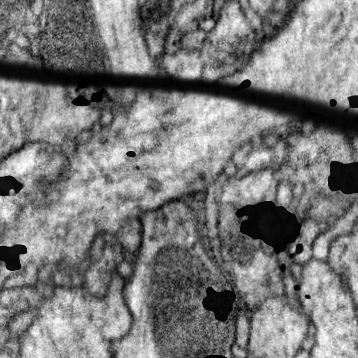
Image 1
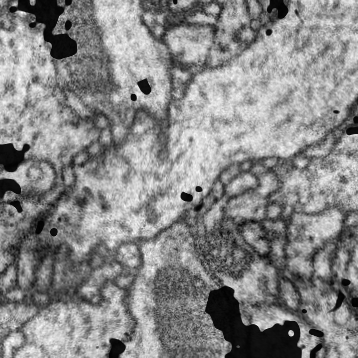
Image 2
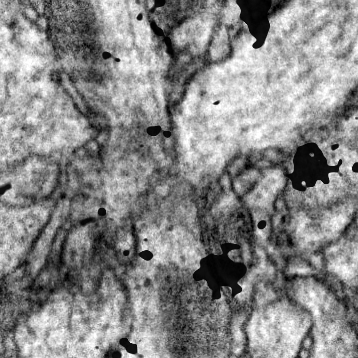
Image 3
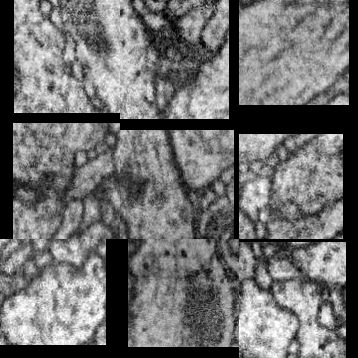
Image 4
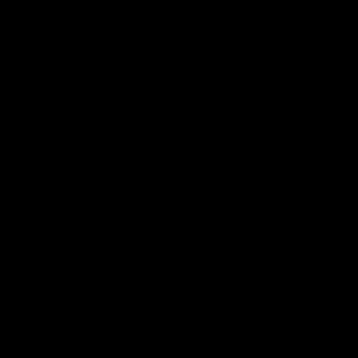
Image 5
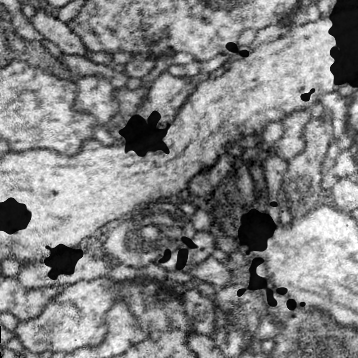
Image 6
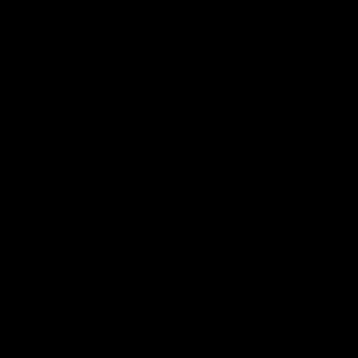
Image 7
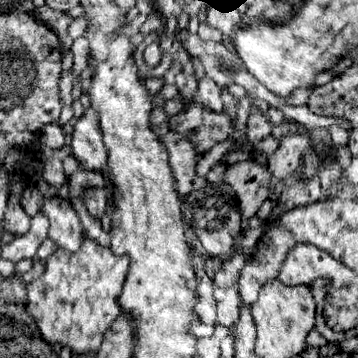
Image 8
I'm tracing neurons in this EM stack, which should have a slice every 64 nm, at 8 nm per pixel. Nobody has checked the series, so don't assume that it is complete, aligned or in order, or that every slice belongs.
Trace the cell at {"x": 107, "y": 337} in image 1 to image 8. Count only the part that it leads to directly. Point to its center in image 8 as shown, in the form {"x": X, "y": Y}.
{"x": 74, "y": 303}

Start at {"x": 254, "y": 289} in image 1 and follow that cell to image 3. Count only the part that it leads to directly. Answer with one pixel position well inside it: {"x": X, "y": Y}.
{"x": 229, "y": 236}

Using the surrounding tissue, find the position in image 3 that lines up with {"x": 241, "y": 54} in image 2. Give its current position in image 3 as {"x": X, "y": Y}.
{"x": 241, "y": 46}

